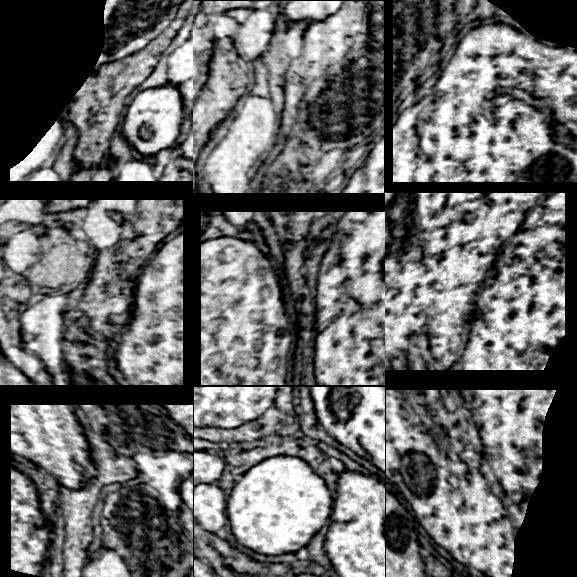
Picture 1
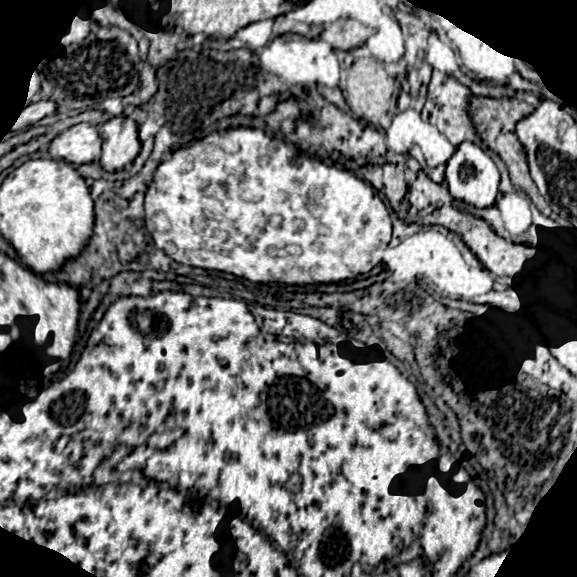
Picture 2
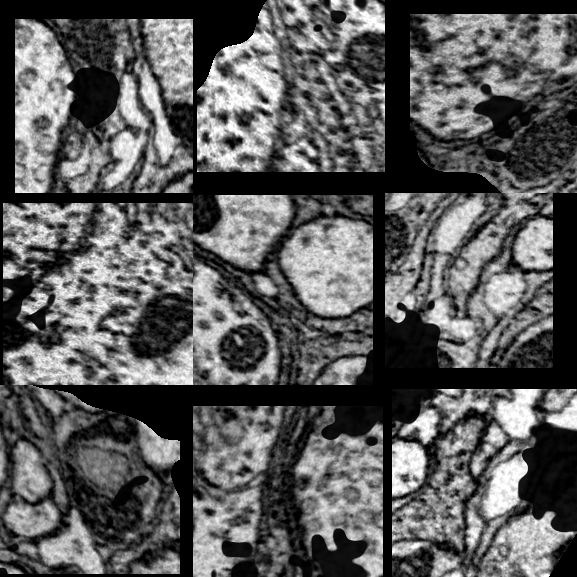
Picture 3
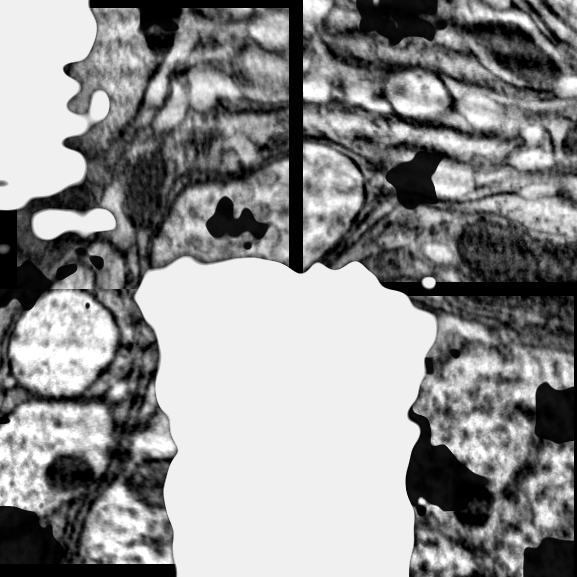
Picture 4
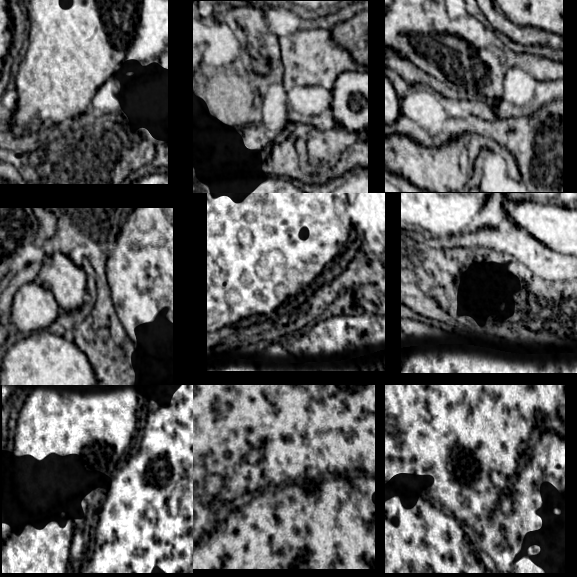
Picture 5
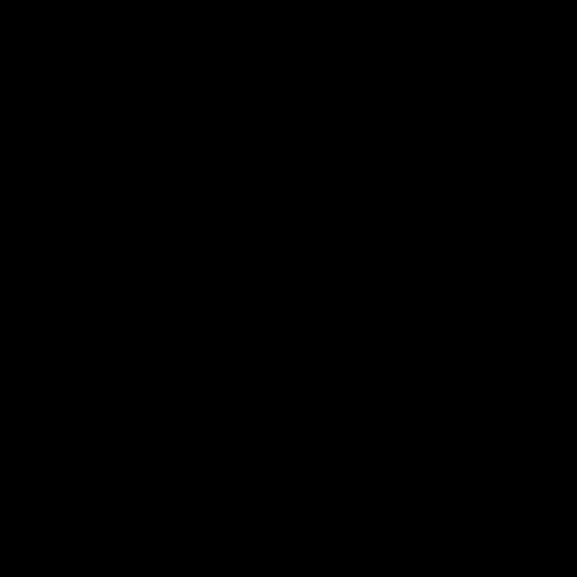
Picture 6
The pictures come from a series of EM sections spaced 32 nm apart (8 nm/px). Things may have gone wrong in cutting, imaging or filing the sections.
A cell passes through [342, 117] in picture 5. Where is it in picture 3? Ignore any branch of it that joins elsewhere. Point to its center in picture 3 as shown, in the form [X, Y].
[400, 468]

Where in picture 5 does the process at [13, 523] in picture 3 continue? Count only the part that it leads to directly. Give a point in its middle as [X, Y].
[68, 283]

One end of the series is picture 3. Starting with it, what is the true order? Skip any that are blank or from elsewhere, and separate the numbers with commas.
3, 4, 1, 2, 5

